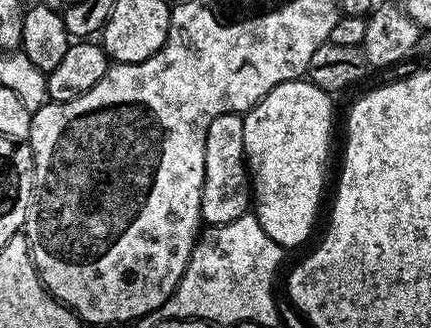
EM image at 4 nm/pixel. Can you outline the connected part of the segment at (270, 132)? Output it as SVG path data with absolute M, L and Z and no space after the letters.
M308 80L285 82L255 106L247 110L244 124L244 152L246 165L252 179L252 210L260 224L277 246L298 246L314 230L318 218L318 205L322 202L322 185L326 182L326 157L330 154L330 125L334 110L330 107L331 95Z

